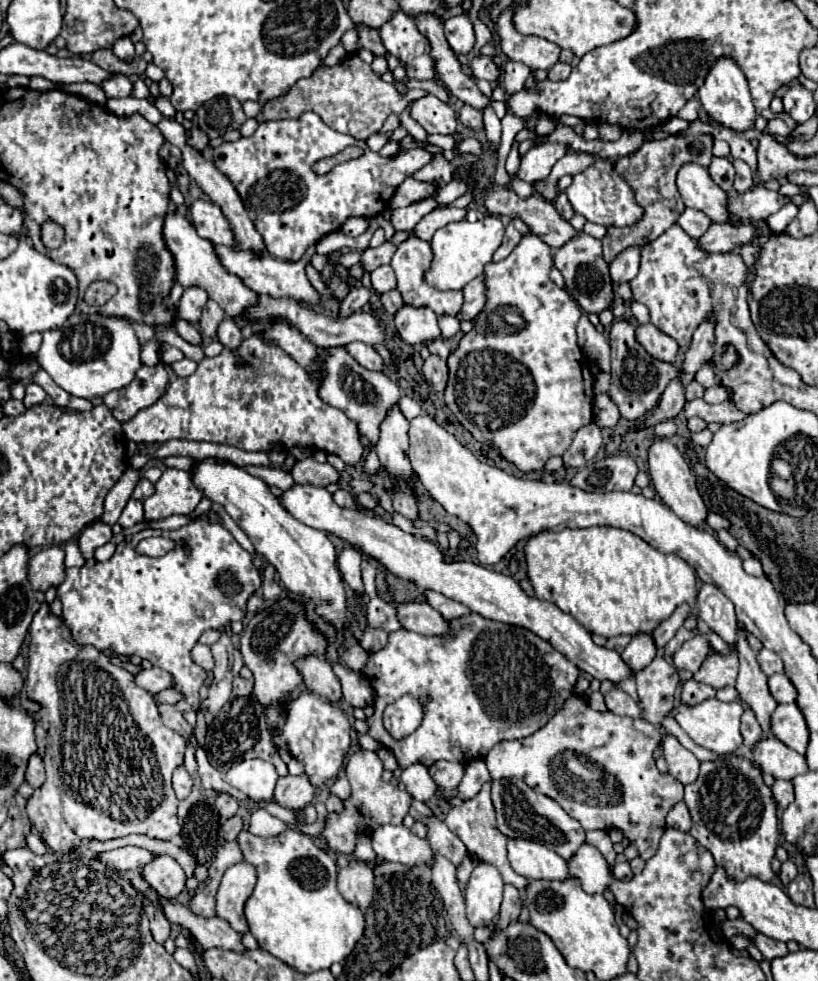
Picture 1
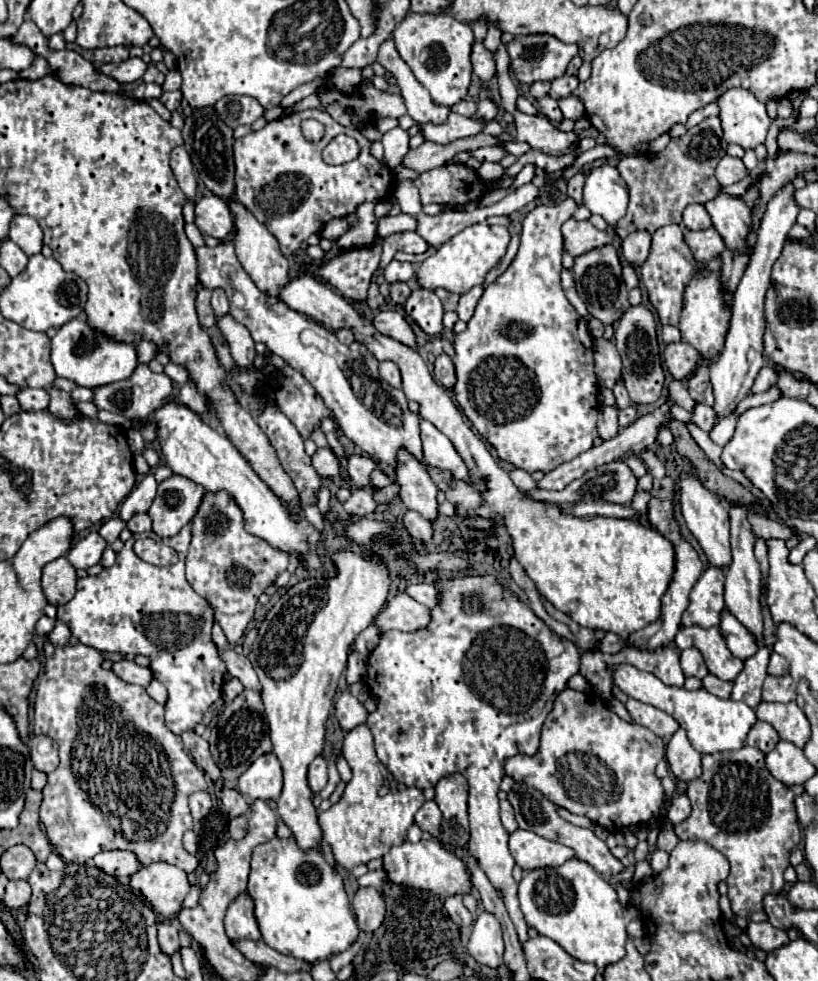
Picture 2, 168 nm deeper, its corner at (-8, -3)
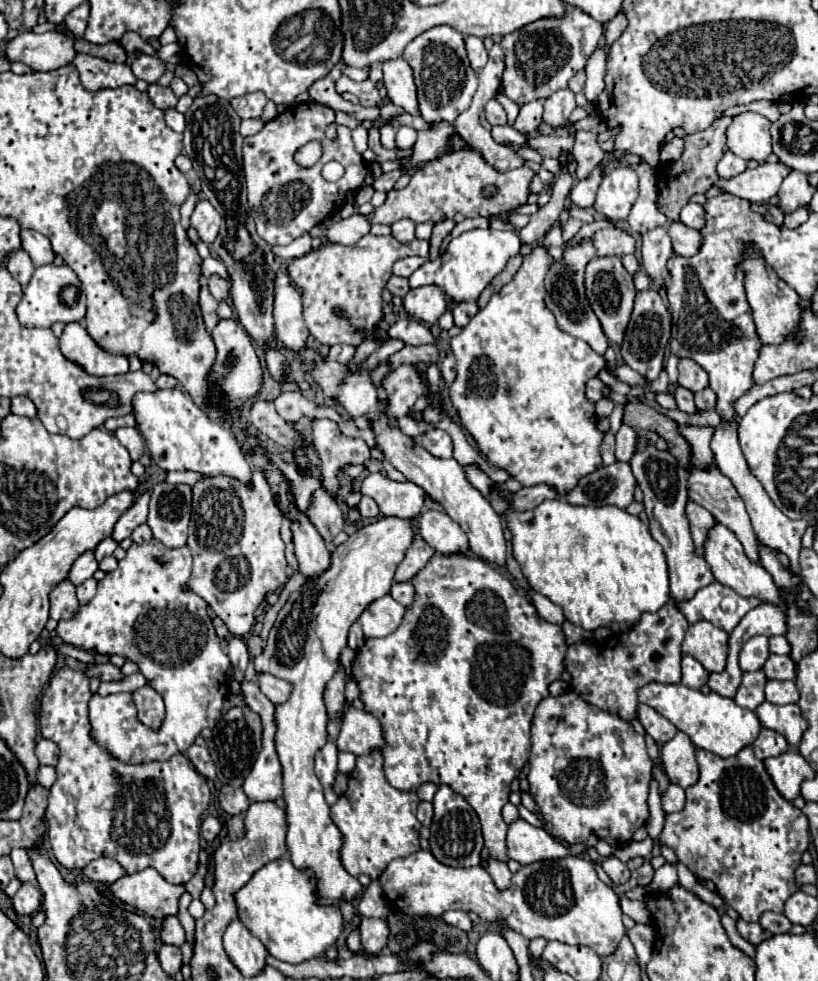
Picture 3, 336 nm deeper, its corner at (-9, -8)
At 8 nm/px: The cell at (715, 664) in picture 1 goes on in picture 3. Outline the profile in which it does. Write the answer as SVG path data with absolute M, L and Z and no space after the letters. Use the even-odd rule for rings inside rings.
M705 620L691 624L683 640L683 654L697 658L709 672L723 672L727 666L727 636Z

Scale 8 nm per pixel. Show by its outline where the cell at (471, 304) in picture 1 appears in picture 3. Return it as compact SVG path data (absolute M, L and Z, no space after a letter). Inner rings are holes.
M459 302L455 308L453 308L453 316L455 316L455 326L465 326L475 314L477 314L479 306L475 302Z

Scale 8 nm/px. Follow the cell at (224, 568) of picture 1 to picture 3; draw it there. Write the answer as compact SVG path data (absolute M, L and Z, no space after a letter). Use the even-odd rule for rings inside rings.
M157 540L131 544L119 568L99 580L97 594L85 606L79 606L71 620L57 624L57 634L67 644L87 652L119 654L133 660L165 702L167 716L161 730L147 732L135 718L129 694L109 694L105 698L93 694L89 702L93 738L123 762L167 760L177 752L185 752L203 728L215 726L229 694L229 658L221 650L223 644L215 634L207 604L193 600L193 592L185 590L189 574L191 552L187 546L167 548ZM157 558L163 558L167 564L159 564Z

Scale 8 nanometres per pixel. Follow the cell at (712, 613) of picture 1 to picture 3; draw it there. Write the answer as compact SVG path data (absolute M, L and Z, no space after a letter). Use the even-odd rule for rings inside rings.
M753 636L751 640L747 640L747 644L743 644L741 652L739 652L739 666L743 672L753 672L763 668L765 660L769 656L769 642L765 636Z

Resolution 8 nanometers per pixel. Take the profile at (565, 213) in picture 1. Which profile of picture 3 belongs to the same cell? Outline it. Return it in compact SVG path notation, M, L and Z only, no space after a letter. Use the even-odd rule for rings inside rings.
M577 130L575 132L575 144L573 144L573 160L577 162L577 180L585 180L597 164L601 164L605 158L605 152L597 144L597 134Z

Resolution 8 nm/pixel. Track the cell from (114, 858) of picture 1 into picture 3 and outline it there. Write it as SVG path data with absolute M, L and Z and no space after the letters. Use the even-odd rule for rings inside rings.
M97 858L83 868L83 874L93 882L113 884L115 880L123 878L127 872L115 858Z

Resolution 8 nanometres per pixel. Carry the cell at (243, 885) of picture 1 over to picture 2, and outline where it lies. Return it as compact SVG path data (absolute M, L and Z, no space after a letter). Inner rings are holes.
M248 893L238 895L238 899L230 903L224 925L226 925L226 935L234 943L244 939L254 939L254 941L260 939L260 929L254 919L254 903L248 897Z

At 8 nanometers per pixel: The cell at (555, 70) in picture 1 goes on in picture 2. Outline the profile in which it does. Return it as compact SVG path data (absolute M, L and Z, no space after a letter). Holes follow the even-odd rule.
M562 75L558 79L552 81L552 87L550 87L550 97L552 99L564 99L564 97L570 97L574 93L574 89L578 87L579 80L576 77L570 77L570 75Z

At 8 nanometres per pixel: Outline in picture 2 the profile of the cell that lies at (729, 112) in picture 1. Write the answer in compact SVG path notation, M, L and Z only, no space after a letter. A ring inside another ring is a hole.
M726 91L726 95L718 99L718 107L724 139L728 143L754 149L766 141L770 117L766 115L764 103L750 95L750 91Z

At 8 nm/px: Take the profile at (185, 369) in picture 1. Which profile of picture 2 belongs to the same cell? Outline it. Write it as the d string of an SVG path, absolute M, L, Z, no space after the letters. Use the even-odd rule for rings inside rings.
M168 363L166 367L164 367L164 373L172 379L172 381L176 381L176 383L180 383L180 385L184 385L190 377L188 377L188 371L182 367L182 365L176 365L176 363Z

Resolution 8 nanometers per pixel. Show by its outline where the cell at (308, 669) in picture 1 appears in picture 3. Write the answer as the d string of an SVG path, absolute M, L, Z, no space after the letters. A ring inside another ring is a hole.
M349 706L343 716L337 748L359 756L359 754L369 754L373 748L381 746L383 746L383 734L379 720L375 720L375 716L371 716L365 710Z

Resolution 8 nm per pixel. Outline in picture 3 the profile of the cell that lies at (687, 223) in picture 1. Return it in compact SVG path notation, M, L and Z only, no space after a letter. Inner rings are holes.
M689 202L683 212L681 212L681 222L689 228L695 228L695 230L701 230L703 224L707 222L707 216L705 216L705 208L701 204L695 204L695 202Z

